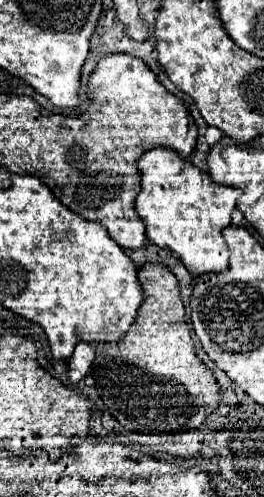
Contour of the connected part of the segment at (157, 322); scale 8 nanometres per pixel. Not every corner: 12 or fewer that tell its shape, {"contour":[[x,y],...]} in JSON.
{"contour":[[144,264],[144,302],[90,374],[130,432],[198,430],[220,402],[176,276]]}

